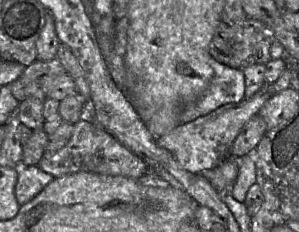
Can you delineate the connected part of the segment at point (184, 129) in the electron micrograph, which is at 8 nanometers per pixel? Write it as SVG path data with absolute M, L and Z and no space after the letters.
M263 87L251 98L242 102L220 106L207 115L187 124L179 124L174 129L159 137L156 143L169 151L178 165L194 174L214 169L230 156L230 148L244 125L258 114L264 103L273 95Z

